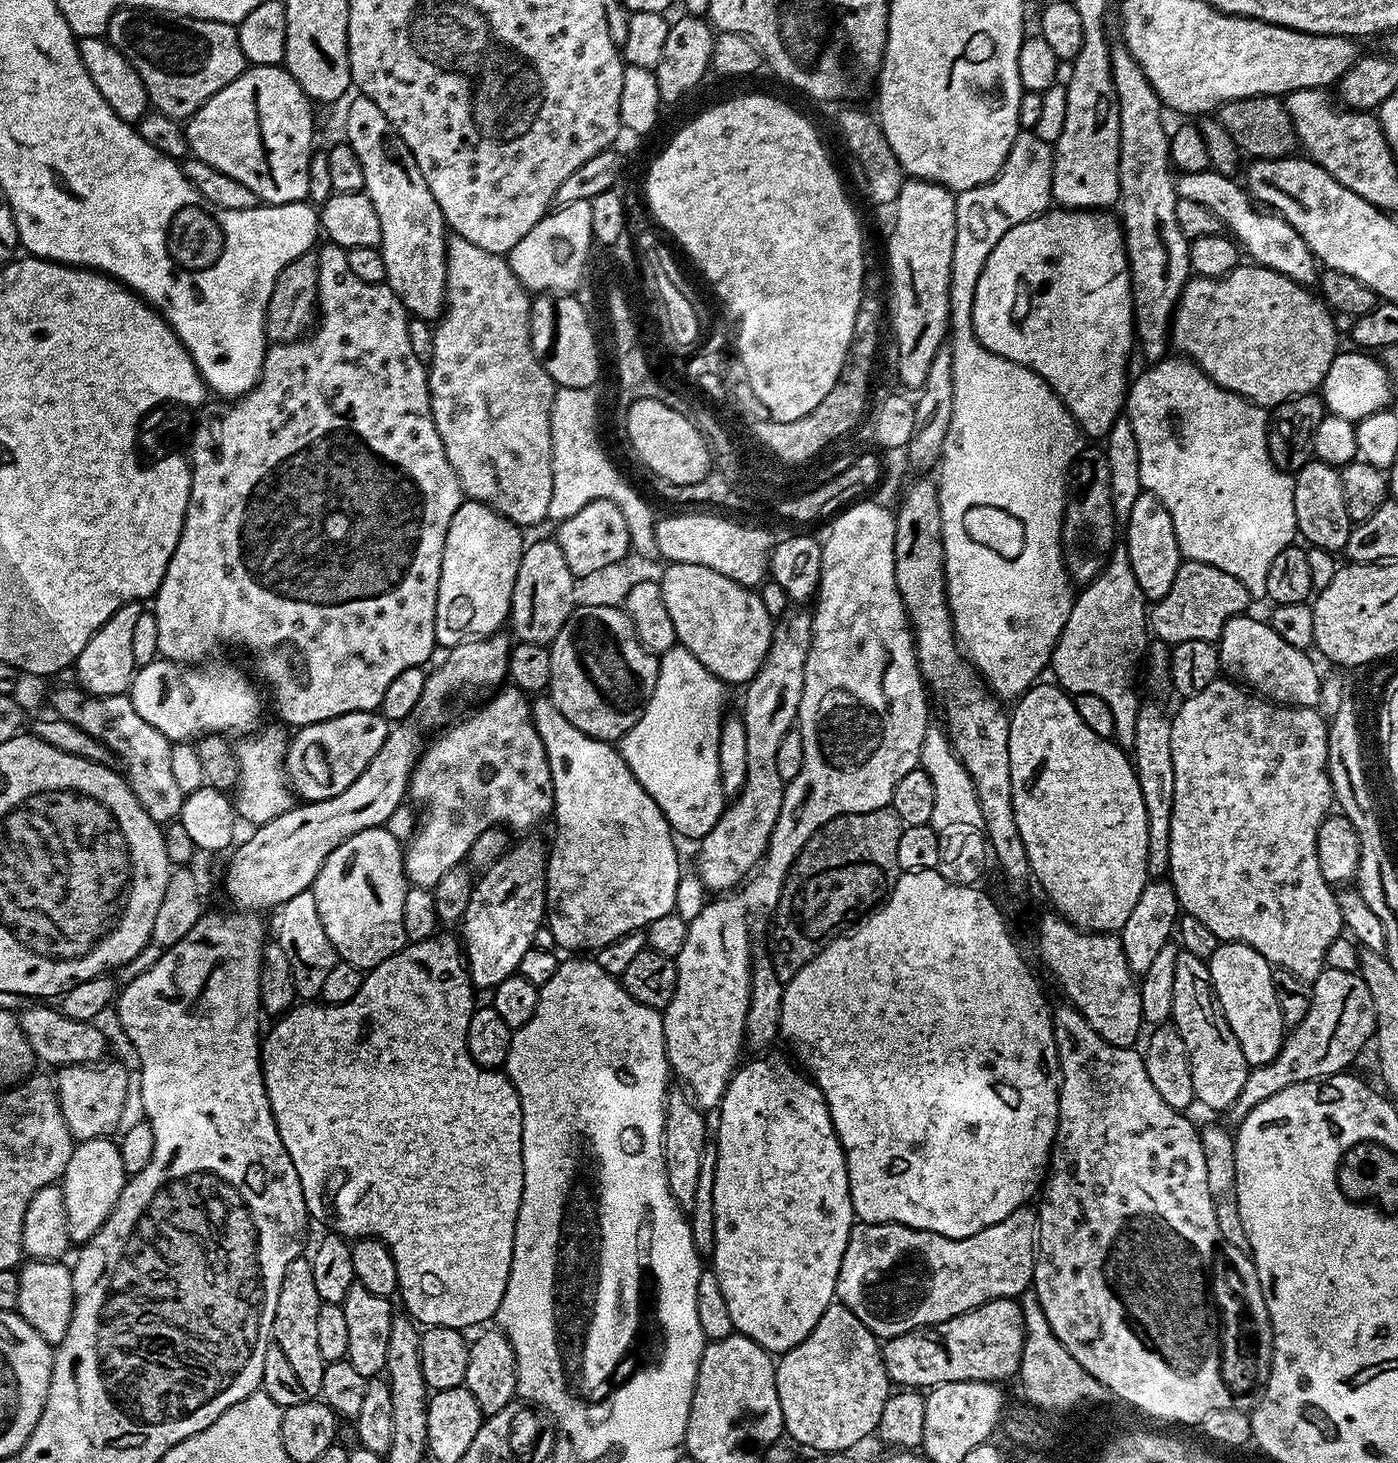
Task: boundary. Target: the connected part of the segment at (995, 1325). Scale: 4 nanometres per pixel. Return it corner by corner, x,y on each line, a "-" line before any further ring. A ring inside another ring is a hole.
1015,1299
991,1300
966,1314
958,1314
946,1322
927,1324
924,1328
915,1328
901,1336
891,1337
882,1348
884,1368
893,1385
903,1386
908,1390
931,1390
946,1382
970,1382
971,1380
1004,1382
1007,1376
1015,1377
1020,1371
1024,1333
1021,1305

